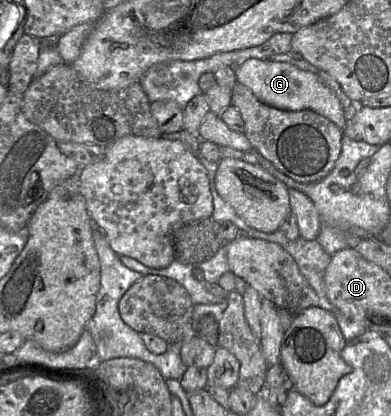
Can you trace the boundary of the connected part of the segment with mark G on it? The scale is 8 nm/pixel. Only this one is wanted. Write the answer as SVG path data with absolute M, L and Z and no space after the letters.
M248 59L234 70L237 82L246 86L266 105L285 111L311 110L344 130L346 117L340 100L315 74L289 63L260 59Z

